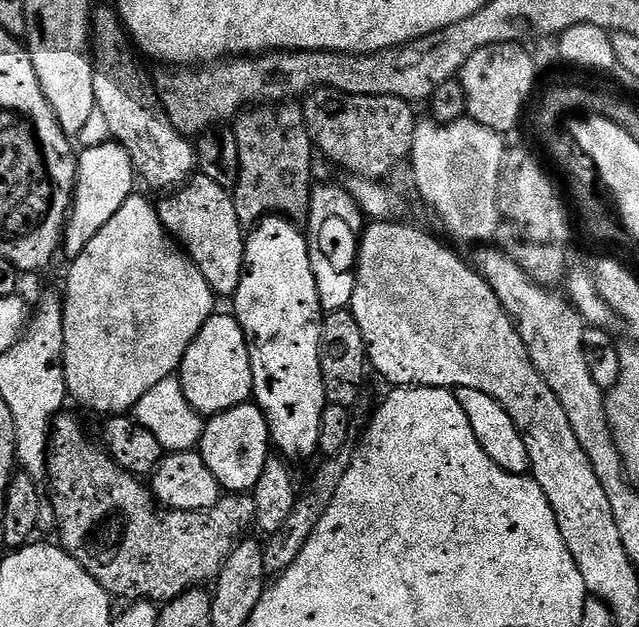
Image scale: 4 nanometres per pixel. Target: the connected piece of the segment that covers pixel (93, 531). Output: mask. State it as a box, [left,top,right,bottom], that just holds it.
[46,415,256,602]

